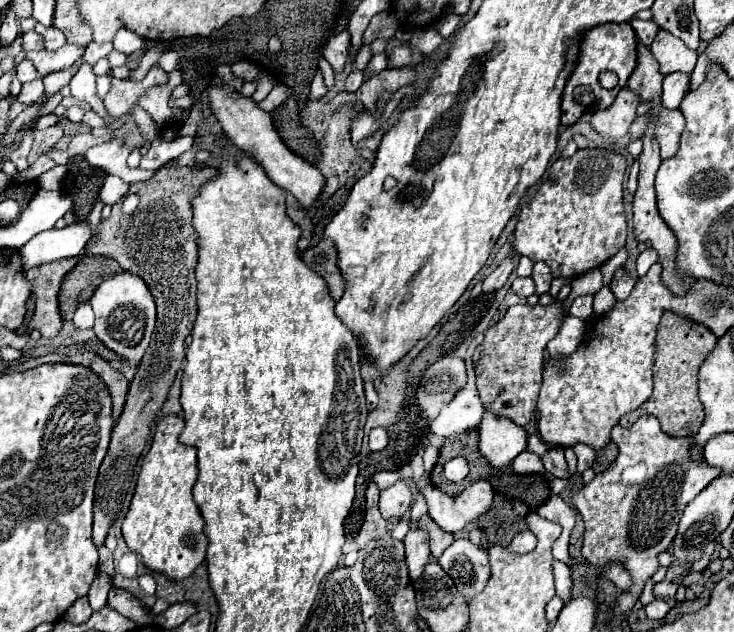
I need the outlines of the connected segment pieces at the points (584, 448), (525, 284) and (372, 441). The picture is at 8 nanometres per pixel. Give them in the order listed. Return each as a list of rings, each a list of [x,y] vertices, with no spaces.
[[[577,444],[577,448],[573,446],[573,450],[575,450],[577,460],[579,460],[579,464],[577,464],[577,474],[581,474],[583,470],[591,468],[591,464],[593,464],[593,460],[595,460],[595,450],[591,450],[587,444]]]
[[[515,278],[513,280],[513,292],[521,298],[527,298],[531,294],[535,294],[535,284],[533,278]]]
[[[373,428],[373,430],[369,432],[369,448],[371,448],[373,452],[383,450],[383,448],[387,446],[387,442],[389,442],[389,434],[387,434],[385,428]]]

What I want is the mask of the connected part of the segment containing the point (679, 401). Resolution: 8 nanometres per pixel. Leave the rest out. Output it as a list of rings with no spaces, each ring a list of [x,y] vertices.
[[[667,312],[657,326],[655,340],[655,360],[653,360],[653,394],[651,398],[635,412],[629,412],[619,422],[623,428],[631,428],[637,418],[651,414],[659,420],[661,428],[669,436],[693,436],[703,424],[703,404],[697,398],[697,372],[707,354],[715,348],[717,338],[701,324],[689,322],[677,314]]]

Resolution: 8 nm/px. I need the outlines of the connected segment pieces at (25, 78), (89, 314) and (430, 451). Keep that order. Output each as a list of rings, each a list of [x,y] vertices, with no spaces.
[[[23,60],[23,62],[17,66],[17,78],[19,78],[19,82],[21,82],[21,84],[25,84],[25,82],[31,82],[35,76],[37,76],[37,72],[35,72],[35,66],[33,66],[33,62],[29,62],[29,60]]]
[[[87,302],[87,304],[81,304],[81,306],[77,308],[73,322],[75,322],[75,326],[77,326],[79,330],[87,330],[87,328],[93,326],[93,310],[91,310],[91,304],[89,304],[89,302]]]
[[[429,445],[424,449],[423,455],[424,467],[427,472],[431,472],[439,458],[439,449]]]

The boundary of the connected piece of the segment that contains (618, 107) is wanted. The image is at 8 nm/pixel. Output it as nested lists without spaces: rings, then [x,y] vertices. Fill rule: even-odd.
[[[625,86],[623,92],[619,92],[615,102],[611,104],[611,108],[593,114],[591,118],[593,128],[605,138],[619,138],[627,134],[629,126],[637,116],[639,102],[641,102],[639,96],[635,96],[635,92],[631,92],[631,88]]]

